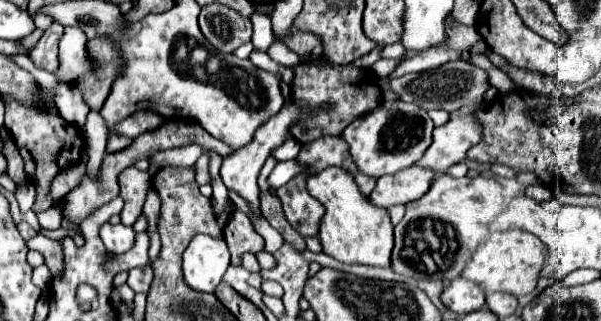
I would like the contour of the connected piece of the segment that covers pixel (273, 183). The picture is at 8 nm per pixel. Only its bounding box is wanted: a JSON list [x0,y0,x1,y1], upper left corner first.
[268,160,302,190]

